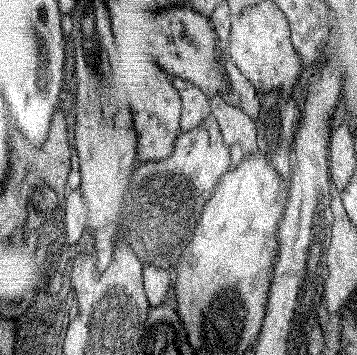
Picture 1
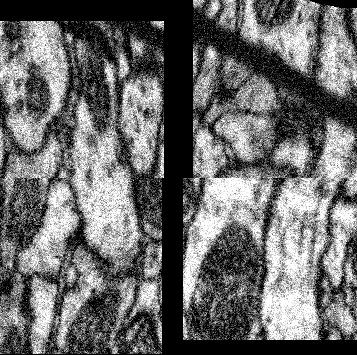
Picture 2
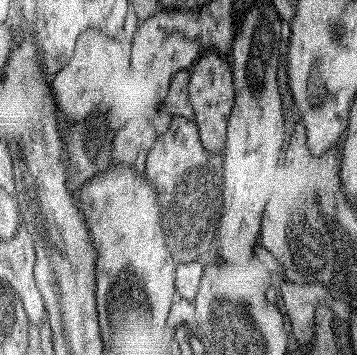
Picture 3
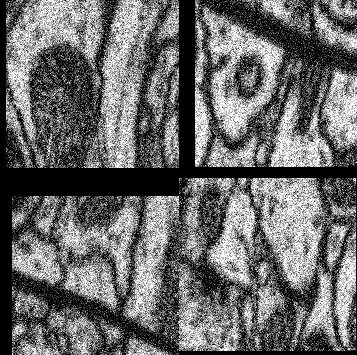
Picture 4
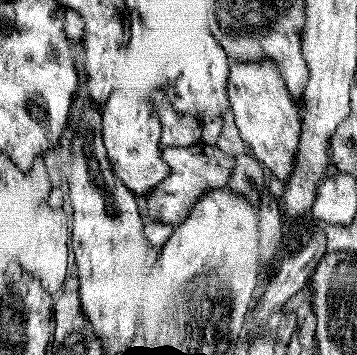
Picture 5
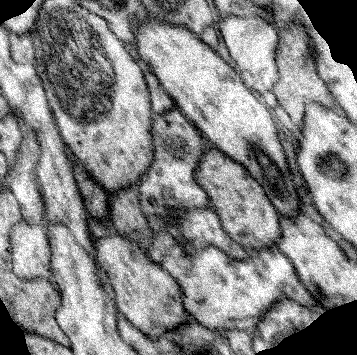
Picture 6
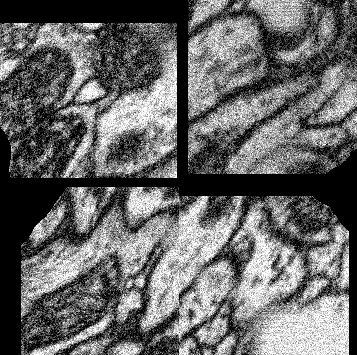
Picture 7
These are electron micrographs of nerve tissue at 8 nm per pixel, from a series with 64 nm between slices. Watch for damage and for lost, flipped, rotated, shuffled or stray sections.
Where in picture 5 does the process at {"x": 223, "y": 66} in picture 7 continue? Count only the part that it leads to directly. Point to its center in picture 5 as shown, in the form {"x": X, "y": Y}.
{"x": 196, "y": 298}

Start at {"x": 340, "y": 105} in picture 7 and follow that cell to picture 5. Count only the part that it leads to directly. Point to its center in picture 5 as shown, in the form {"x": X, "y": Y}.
{"x": 337, "y": 201}

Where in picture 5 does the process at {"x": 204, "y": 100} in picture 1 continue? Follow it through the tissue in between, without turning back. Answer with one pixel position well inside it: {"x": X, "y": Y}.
{"x": 180, "y": 131}

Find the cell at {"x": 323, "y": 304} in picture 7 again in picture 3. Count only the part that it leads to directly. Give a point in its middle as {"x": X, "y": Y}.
{"x": 86, "y": 87}

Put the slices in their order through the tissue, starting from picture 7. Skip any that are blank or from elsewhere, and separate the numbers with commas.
7, 1, 3, 2, 4, 6, 5

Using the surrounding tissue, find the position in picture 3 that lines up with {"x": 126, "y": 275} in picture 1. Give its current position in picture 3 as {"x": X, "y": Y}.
{"x": 213, "y": 276}

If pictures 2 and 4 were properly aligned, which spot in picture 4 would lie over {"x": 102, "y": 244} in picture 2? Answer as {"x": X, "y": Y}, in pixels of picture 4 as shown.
{"x": 284, "y": 238}

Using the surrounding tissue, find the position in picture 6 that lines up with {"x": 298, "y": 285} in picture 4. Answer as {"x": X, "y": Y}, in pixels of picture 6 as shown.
{"x": 164, "y": 43}

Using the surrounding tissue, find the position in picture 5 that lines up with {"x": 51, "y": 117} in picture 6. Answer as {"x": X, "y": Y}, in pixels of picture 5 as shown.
{"x": 254, "y": 302}

